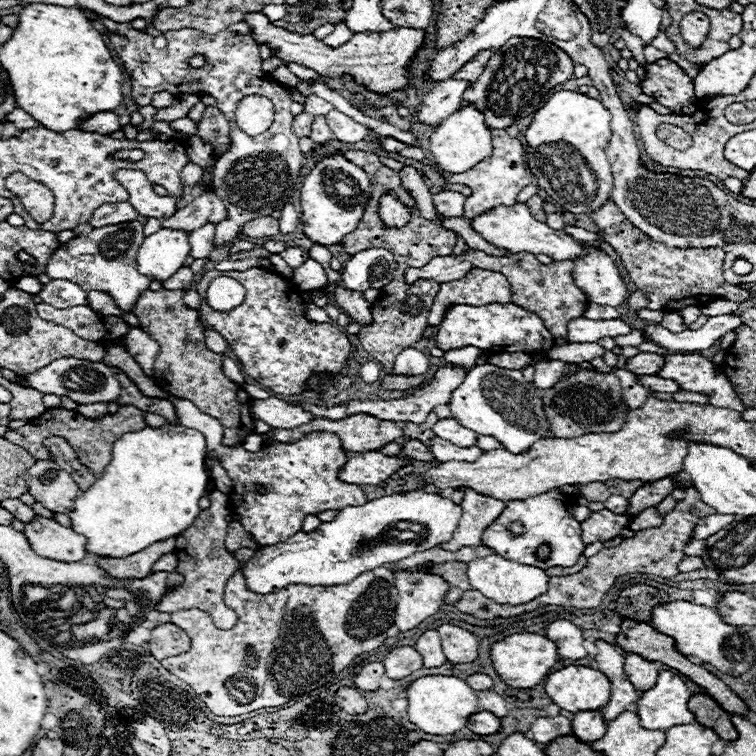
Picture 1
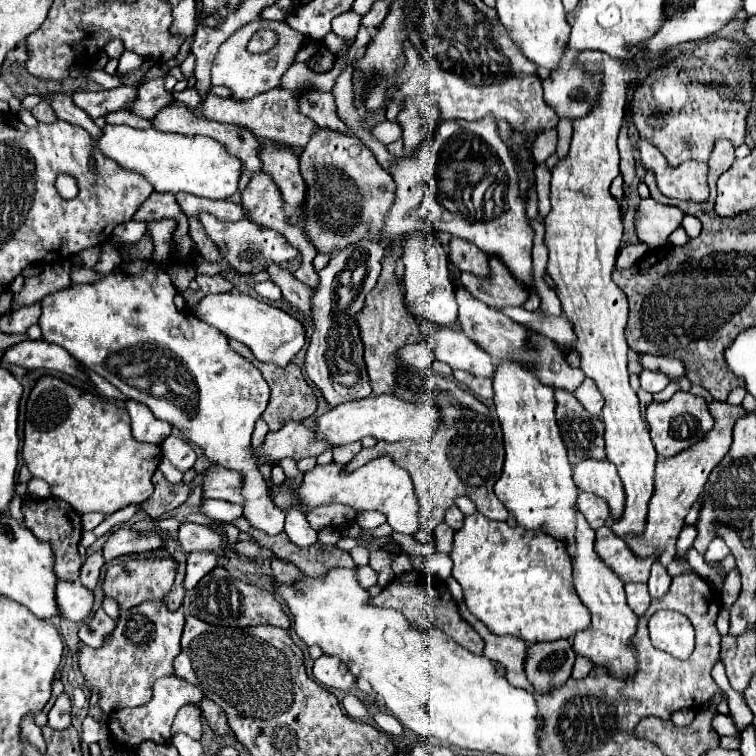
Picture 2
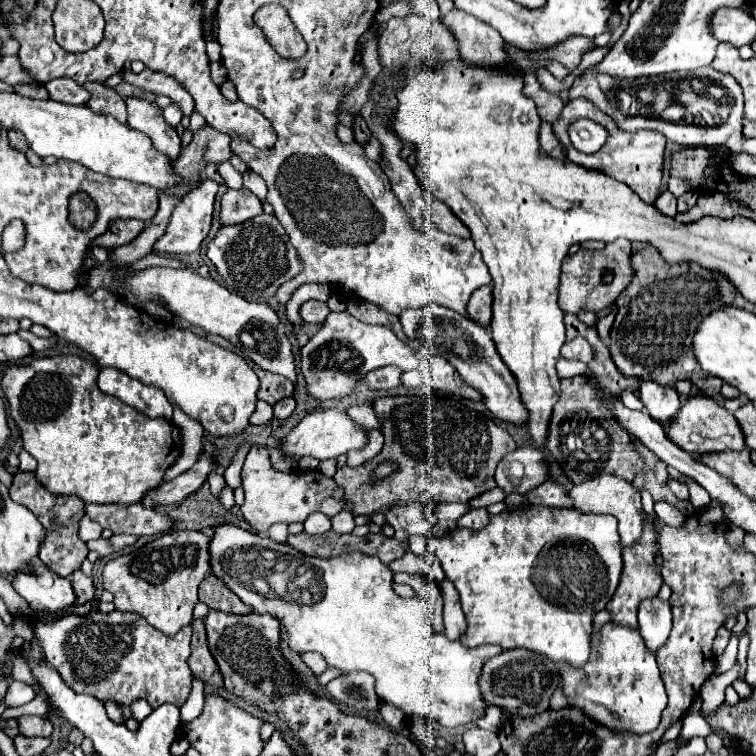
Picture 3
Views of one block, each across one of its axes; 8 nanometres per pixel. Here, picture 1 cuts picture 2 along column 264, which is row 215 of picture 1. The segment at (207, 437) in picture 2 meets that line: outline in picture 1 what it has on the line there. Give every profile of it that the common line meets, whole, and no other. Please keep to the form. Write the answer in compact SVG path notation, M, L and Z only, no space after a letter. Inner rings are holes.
M384 196L380 200L380 210L378 212L380 212L384 224L388 224L390 228L392 226L404 226L410 218L408 210L394 196ZM524 202L512 204L512 206L498 206L492 212L486 212L482 216L472 218L472 226L476 232L480 232L488 242L508 250L510 254L530 252L530 254L546 254L552 260L576 260L582 254L586 254L586 244L580 240L574 240L564 230L554 230L546 226L544 222L538 222L528 206Z

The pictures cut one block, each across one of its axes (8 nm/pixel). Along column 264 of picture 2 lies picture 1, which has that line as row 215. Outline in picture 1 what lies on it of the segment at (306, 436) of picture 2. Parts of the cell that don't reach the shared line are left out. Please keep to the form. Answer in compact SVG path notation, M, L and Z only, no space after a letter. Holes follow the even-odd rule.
M438 192L432 196L434 208L444 218L454 218L464 214L464 196L460 192Z

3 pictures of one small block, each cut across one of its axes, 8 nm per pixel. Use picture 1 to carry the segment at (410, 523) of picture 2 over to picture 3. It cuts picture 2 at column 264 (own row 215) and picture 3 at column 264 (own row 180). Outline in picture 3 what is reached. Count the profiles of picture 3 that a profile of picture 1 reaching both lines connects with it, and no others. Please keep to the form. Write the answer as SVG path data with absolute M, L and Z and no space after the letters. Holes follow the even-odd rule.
M252 448L248 452L242 468L242 488L244 488L244 504L240 510L246 522L258 534L266 534L266 530L276 522L284 524L304 522L312 512L322 512L332 518L344 508L344 490L332 478L326 478L318 470L278 472L272 468L264 448Z

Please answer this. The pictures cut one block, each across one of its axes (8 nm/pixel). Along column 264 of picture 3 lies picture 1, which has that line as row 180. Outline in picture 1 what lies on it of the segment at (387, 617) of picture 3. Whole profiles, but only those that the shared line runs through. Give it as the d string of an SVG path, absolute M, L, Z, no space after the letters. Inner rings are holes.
M560 90L534 114L532 124L524 132L526 162L538 186L572 214L590 214L610 198L610 190L614 188L606 160L610 120L612 116L600 100L580 92Z

